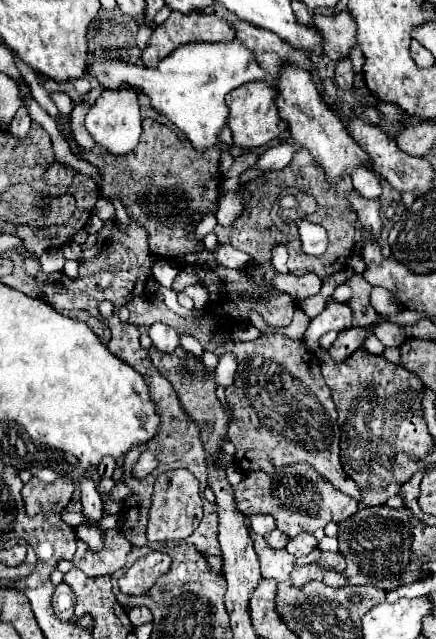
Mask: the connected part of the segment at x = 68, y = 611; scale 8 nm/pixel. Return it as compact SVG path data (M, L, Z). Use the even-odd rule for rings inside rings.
M60 582L54 590L54 596L52 596L52 608L54 608L54 614L60 618L60 620L70 620L74 618L74 604L76 604L76 596L74 592L68 588L68 584Z

